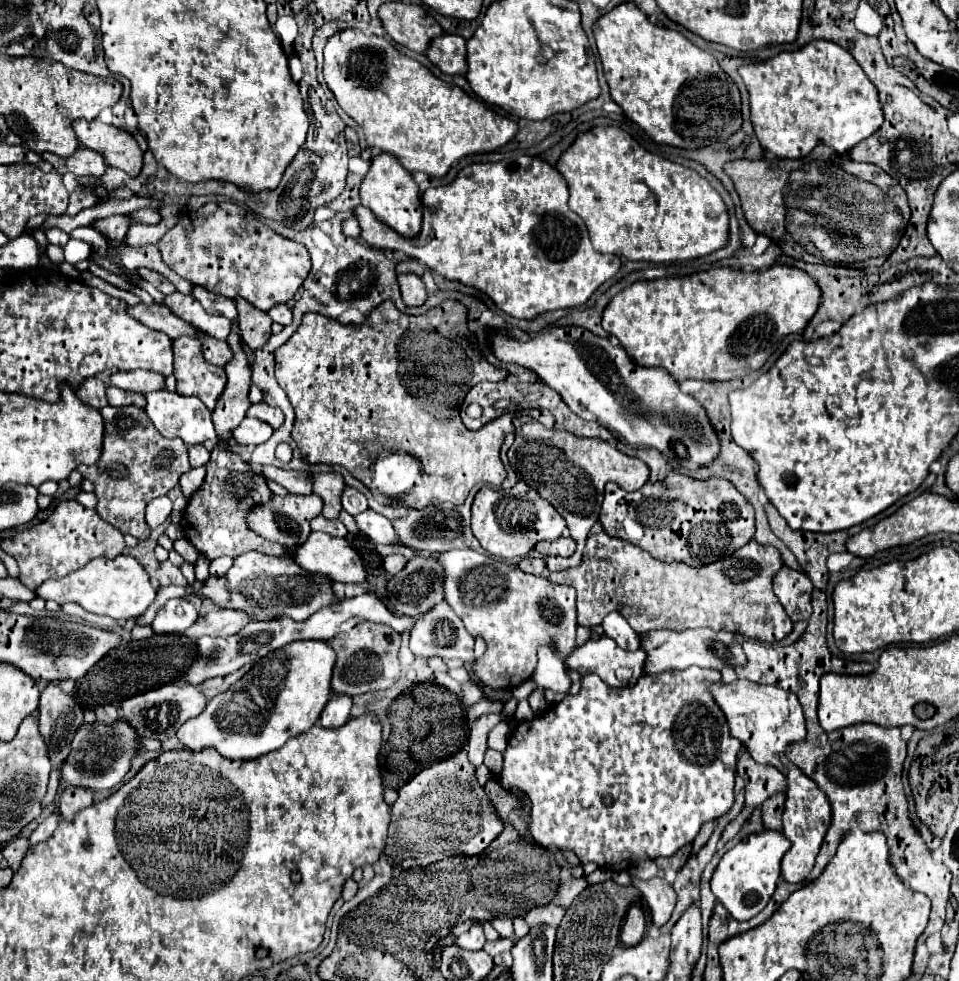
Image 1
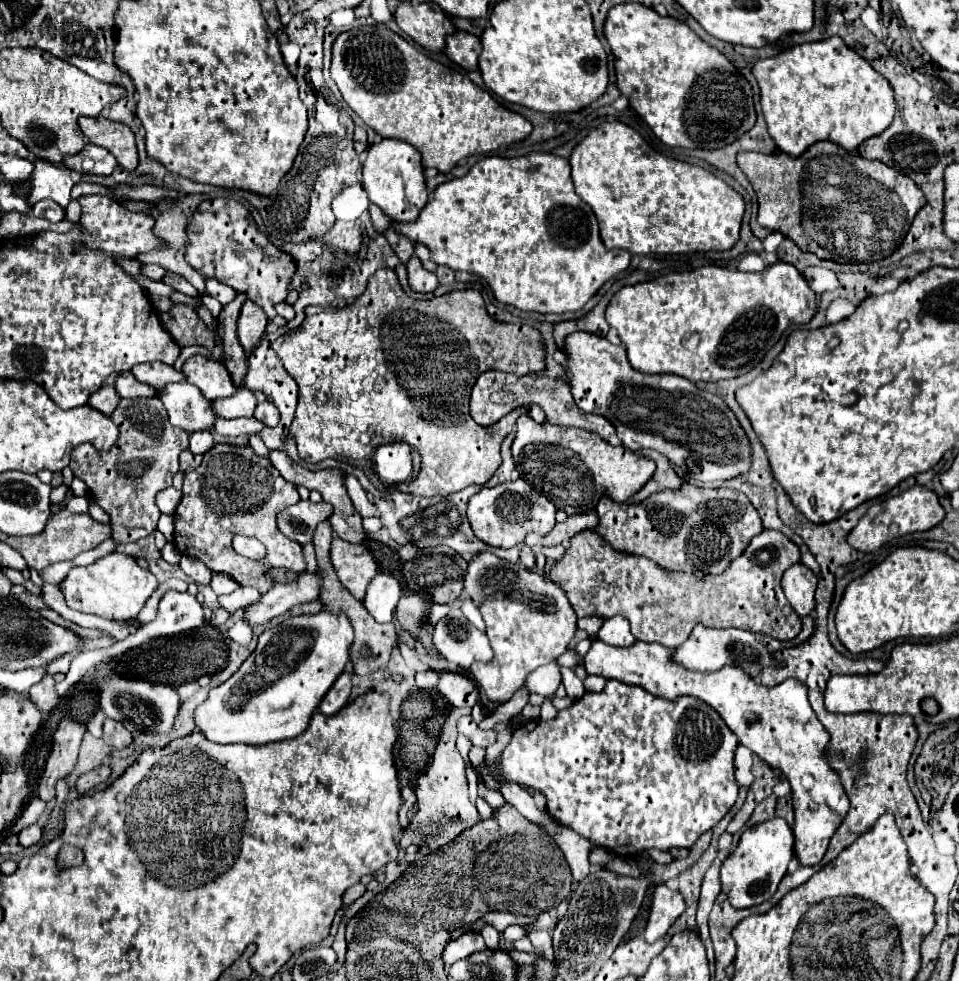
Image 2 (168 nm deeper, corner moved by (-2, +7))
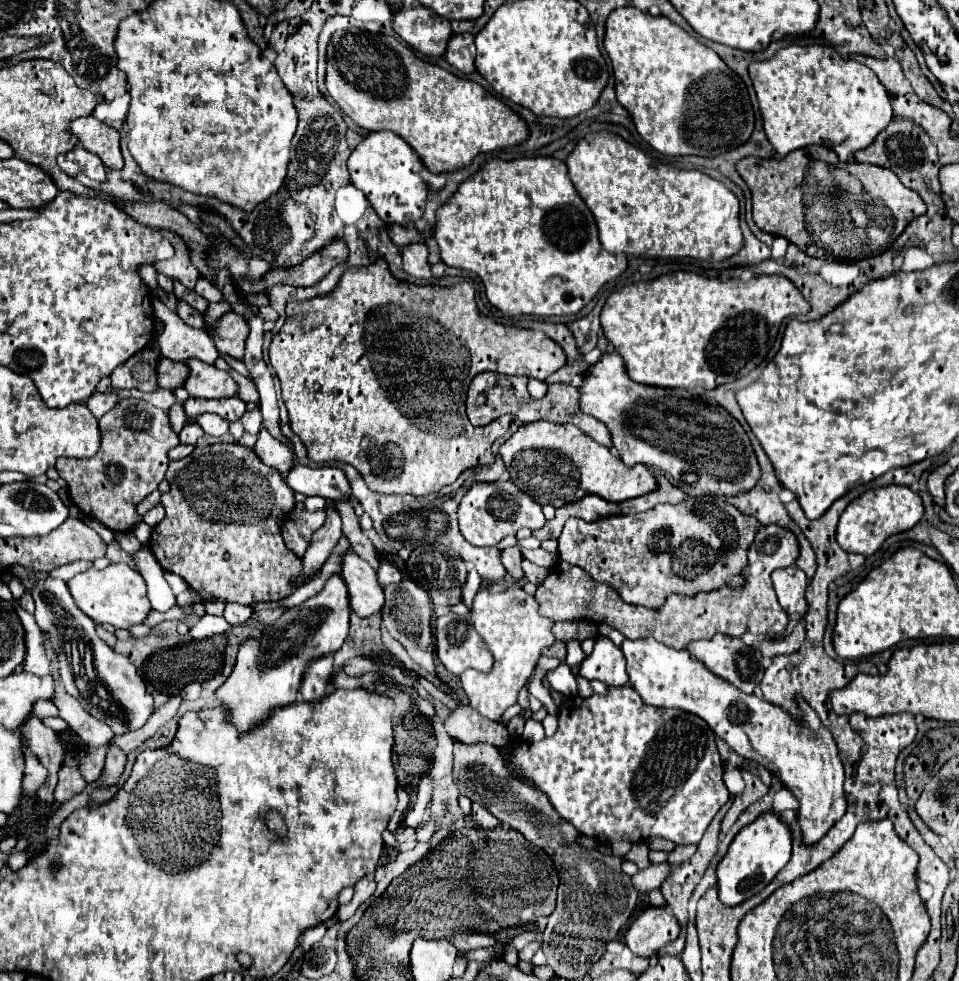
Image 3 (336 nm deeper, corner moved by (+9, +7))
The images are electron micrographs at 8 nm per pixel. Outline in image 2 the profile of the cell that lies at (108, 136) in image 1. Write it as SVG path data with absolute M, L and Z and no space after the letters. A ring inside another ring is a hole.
M104 116L78 118L78 124L88 142L106 148L122 168L132 172L138 166L138 154L134 144L134 134L126 124L108 120Z

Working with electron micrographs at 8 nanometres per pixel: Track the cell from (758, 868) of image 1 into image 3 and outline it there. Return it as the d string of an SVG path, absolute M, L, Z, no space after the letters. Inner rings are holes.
M763 812L755 822L745 826L735 840L731 842L727 854L717 864L717 888L719 900L725 906L737 906L751 896L759 894L775 874L789 862L791 858L791 832L781 822L775 812Z

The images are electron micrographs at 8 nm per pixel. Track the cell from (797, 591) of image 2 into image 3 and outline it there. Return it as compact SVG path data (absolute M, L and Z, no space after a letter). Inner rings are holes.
M797 566L789 568L779 568L771 574L773 588L777 592L779 604L787 614L807 612L807 602L805 602L805 588L807 588L807 576L803 570Z

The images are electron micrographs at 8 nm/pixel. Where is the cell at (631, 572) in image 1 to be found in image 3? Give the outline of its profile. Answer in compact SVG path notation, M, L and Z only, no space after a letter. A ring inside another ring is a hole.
M763 526L761 532L755 536L753 544L749 546L749 562L743 568L743 586L723 586L713 592L697 592L695 596L681 596L681 594L669 594L665 604L661 608L643 608L625 602L609 584L595 582L583 568L567 564L559 560L553 568L549 568L549 576L545 582L539 584L535 596L541 604L541 614L559 620L583 620L589 618L595 624L609 624L615 630L619 630L629 640L639 638L655 638L663 642L665 646L671 646L675 650L687 648L691 640L709 640L713 634L729 634L729 636L743 636L745 632L759 634L773 638L777 634L783 634L789 618L785 612L781 612L781 606L777 604L777 596L773 592L771 584L771 572L777 568L793 566L799 556L799 544L787 528L781 526Z

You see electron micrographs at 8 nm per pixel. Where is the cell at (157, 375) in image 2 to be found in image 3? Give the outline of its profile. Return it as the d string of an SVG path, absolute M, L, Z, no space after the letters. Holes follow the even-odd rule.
M159 356L159 360L157 360L157 384L159 384L159 388L175 390L175 388L183 386L187 374L189 374L189 368L185 366L185 362L173 362L165 356Z

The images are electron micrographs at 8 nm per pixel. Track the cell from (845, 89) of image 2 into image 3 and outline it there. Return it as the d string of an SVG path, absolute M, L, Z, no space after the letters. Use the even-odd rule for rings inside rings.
M811 44L783 48L771 60L751 62L749 76L757 92L765 134L773 150L781 156L787 156L789 152L803 146L821 144L833 150L845 162L853 152L867 148L875 140L875 136L891 122L893 116L889 94L875 76L875 72L865 64L859 64L851 58L843 58L833 46Z

